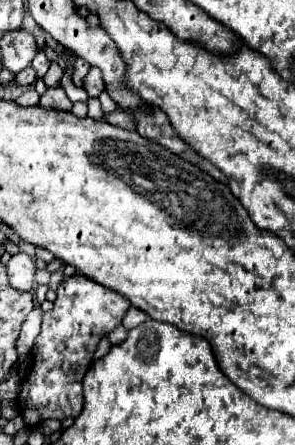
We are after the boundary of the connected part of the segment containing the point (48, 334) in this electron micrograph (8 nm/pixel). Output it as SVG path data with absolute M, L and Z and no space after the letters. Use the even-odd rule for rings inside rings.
M65 277L57 289L53 311L43 315L41 331L31 351L31 371L23 379L17 403L29 429L45 419L77 417L83 409L83 377L91 365L97 343L121 325L131 303L119 293L83 277Z

